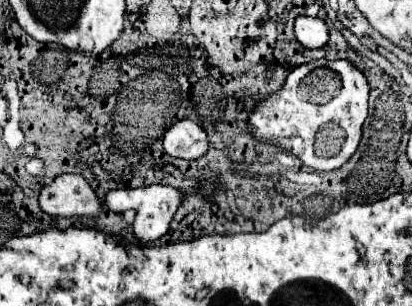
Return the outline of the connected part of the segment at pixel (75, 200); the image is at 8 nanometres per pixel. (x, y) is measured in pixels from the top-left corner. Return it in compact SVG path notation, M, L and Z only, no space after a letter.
M59 174L51 184L41 188L39 194L39 206L43 212L51 216L89 216L89 218L99 218L103 212L103 204L95 190L89 186L89 182L79 176L79 174Z

